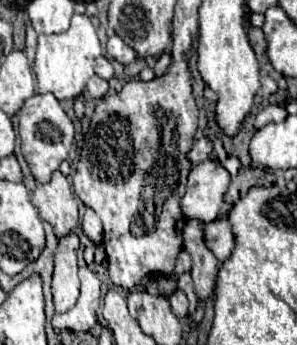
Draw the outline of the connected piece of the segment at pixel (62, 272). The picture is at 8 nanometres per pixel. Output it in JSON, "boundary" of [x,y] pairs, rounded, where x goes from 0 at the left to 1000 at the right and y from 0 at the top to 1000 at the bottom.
{"boundary":[[[226,678],[199,696],[185,730],[185,788],[178,788],[178,875],[185,904],[219,904],[253,887],[266,864],[263,748],[266,684]]]}

